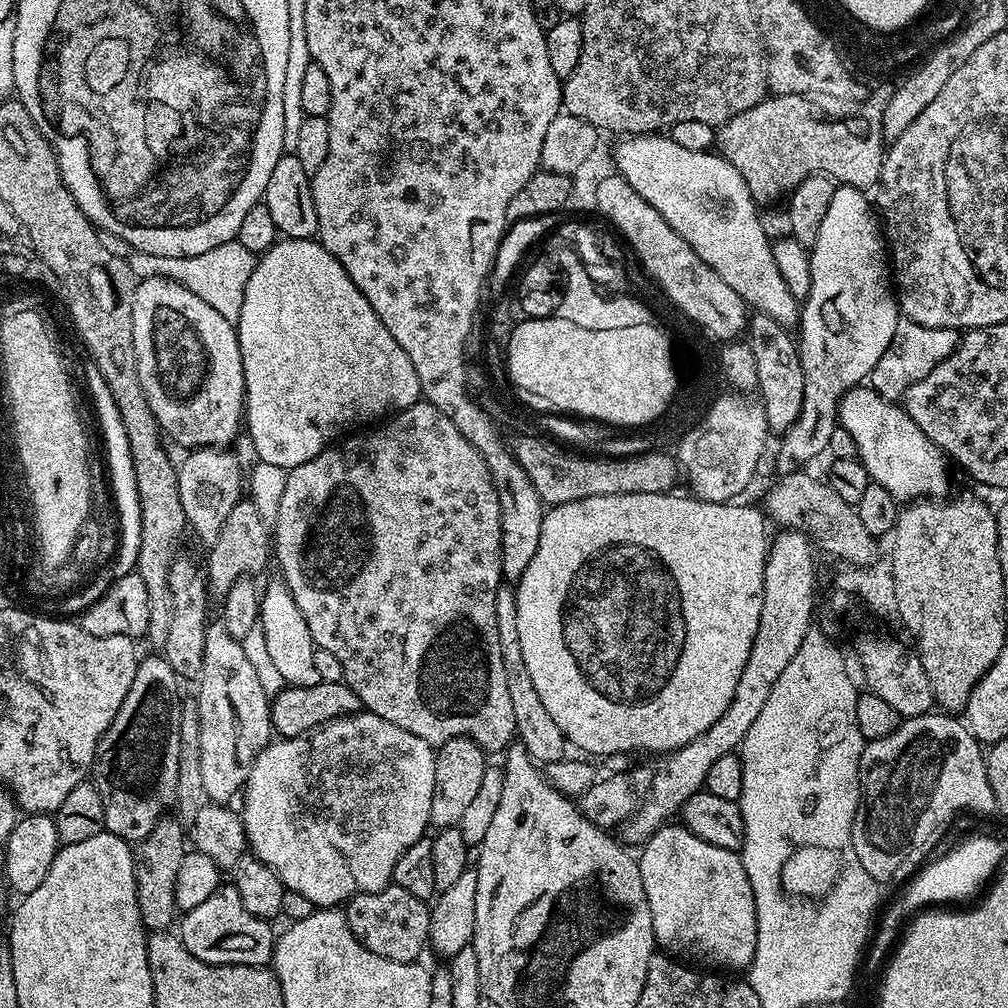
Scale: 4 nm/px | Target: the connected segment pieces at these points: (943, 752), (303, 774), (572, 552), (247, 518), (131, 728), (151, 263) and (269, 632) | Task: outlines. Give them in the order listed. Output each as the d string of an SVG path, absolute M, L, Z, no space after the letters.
M936 710L924 716L910 716L894 734L865 743L860 755L860 808L852 823L851 844L864 874L881 886L903 885L936 852L936 843L959 812L997 811L985 749L968 731L967 723L956 719L960 718Z
M361 710L355 716L343 716L332 720L329 724L315 728L313 732L303 736L273 739L257 753L242 789L242 819L251 855L257 856L262 862L266 862L266 866L273 868L287 891L310 898L310 902L316 908L335 908L360 892L377 892L388 887L392 883L394 866L398 866L398 858L402 858L402 854L406 854L406 850L410 850L414 842L425 839L427 832L424 831L429 831L430 798L434 798L435 761L433 745L410 734L410 730L402 730L402 726L394 726L394 722L386 722L386 718L378 718L367 710Z
M659 492L658 494L606 494L605 496L595 496L594 498L582 498L578 502L566 502L565 504L553 504L545 511L544 521L542 522L542 538L538 538L538 550L534 550L534 558L526 566L520 580L515 581L515 594L517 602L518 618L518 637L521 642L523 661L526 662L527 673L530 674L531 681L534 682L534 688L538 692L538 697L542 700L546 711L554 720L554 725L564 735L565 741L576 748L581 748L589 757L603 758L610 754L622 754L628 752L638 754L638 752L660 752L656 754L667 754L675 752L677 748L686 746L698 738L722 714L726 714L726 706L730 706L730 698L734 698L734 690L738 686L738 678L742 678L742 670L746 666L746 658L750 658L750 646L754 646L754 634L758 634L758 618L762 614L762 598L764 597L764 561L768 558L770 547L770 532L764 529L766 525L766 516L759 507L751 508L748 504L741 502L725 502L715 504L709 500L697 500L691 495L676 496Z
M241 498L230 510L222 531L218 534L218 542L207 549L208 568L206 567L206 583L213 597L222 598L234 586L234 582L251 577L252 572L260 572L270 564L270 525L262 522L254 502Z
M152 655L137 663L130 694L102 734L90 773L102 798L105 829L129 842L144 840L176 803L181 681L163 655Z
M235 239L222 246L214 246L214 250L206 250L206 254L193 256L159 256L133 250L127 261L137 281L165 276L167 280L186 286L190 294L198 294L198 298L202 298L206 306L218 310L218 314L222 314L226 322L235 325L240 318L242 298L246 294L246 282L250 282L250 274L254 270L257 259L257 253L246 250L246 246L242 246Z
M275 579L268 585L263 585L258 625L266 638L266 650L270 654L270 662L274 662L275 668L281 672L285 685L293 688L314 686L321 680L314 666L317 647L312 643L310 626L306 626L306 618L302 618L302 610L298 610L298 602L294 602L294 594L290 594L288 585L283 579Z

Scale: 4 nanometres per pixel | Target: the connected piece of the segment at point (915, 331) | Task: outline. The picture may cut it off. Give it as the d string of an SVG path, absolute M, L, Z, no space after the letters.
M901 318L894 330L894 338L890 338L890 346L878 358L878 366L874 366L870 377L870 387L882 398L893 402L903 401L906 390L914 386L938 362L942 362L956 349L962 339L961 333L954 328L935 328L934 326L922 326L918 322L907 318Z

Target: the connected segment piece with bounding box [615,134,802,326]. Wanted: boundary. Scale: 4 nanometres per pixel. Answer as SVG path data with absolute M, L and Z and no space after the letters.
M645 134L642 136L630 136L621 139L621 144L616 148L616 168L615 171L623 176L628 185L638 194L642 194L642 198L646 198L646 202L650 202L650 206L654 206L654 210L658 210L658 214L662 214L662 218L666 218L666 222L670 222L670 226L678 234L682 234L682 238L686 238L686 242L690 242L690 246L694 250L694 254L698 254L698 258L702 258L702 262L706 262L706 266L710 266L714 270L714 274L718 274L718 278L722 278L722 282L726 282L726 286L730 286L730 290L734 290L743 298L744 303L749 309L755 310L763 316L774 318L774 322L785 326L792 326L799 321L801 301L794 298L794 294L790 294L790 286L786 286L786 282L782 278L782 274L778 270L777 263L774 262L774 254L772 253L772 244L768 236L764 233L764 228L760 225L760 216L756 199L750 194L750 186L746 182L746 178L742 178L742 174L738 174L738 170L734 170L734 166L730 166L730 162L726 162L715 151L695 152L694 150L685 150L684 147L678 146L678 142L674 142L671 138L664 134Z

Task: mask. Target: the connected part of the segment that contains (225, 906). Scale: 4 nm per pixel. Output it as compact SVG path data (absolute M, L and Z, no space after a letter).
M221 886L217 892L210 894L210 898L206 898L206 902L183 913L179 924L178 935L186 950L202 962L211 965L245 964L259 968L272 963L273 925L262 918L254 918L254 914L242 906L242 898L238 898L238 890L234 886Z

